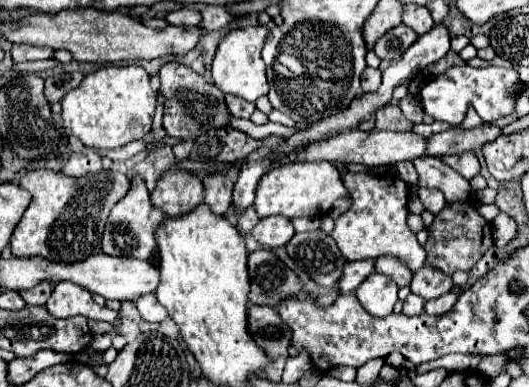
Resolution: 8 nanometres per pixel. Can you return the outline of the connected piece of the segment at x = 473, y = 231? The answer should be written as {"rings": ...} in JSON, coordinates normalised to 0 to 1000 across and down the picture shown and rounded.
{"rings":[[[896,512],[877,522],[843,527],[824,558],[809,594],[809,620],[802,630],[805,641],[805,687],[824,693],[839,703],[843,713],[854,713],[866,698],[885,703],[911,661],[915,651],[934,630],[930,620],[930,579],[904,553],[904,522]]]}

